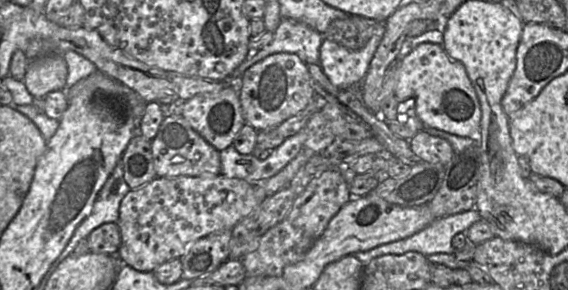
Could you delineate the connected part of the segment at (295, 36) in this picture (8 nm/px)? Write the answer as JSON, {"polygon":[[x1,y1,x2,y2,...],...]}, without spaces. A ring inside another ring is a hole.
{"polygon":[[283,18,274,32,272,42,252,57,247,57,232,72,228,80,224,81,229,81,231,85,234,79,241,78,249,67,276,53,296,54,306,65,319,65,319,48,322,41,323,35,306,24]]}

